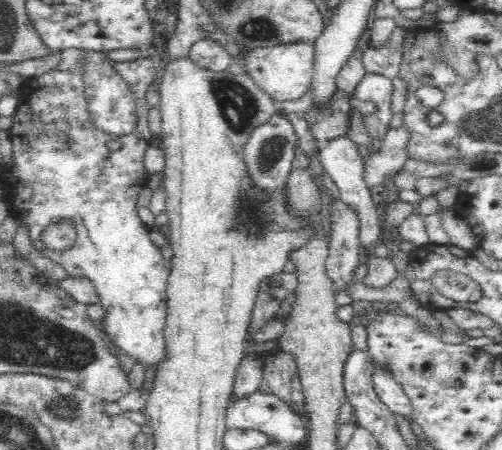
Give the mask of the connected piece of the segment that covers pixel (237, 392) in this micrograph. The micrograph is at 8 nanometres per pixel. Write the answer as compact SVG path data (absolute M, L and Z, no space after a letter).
M244 355L237 368L233 390L229 396L230 405L233 401L249 398L251 393L257 391L257 386L261 382L261 361L257 360L255 355Z

